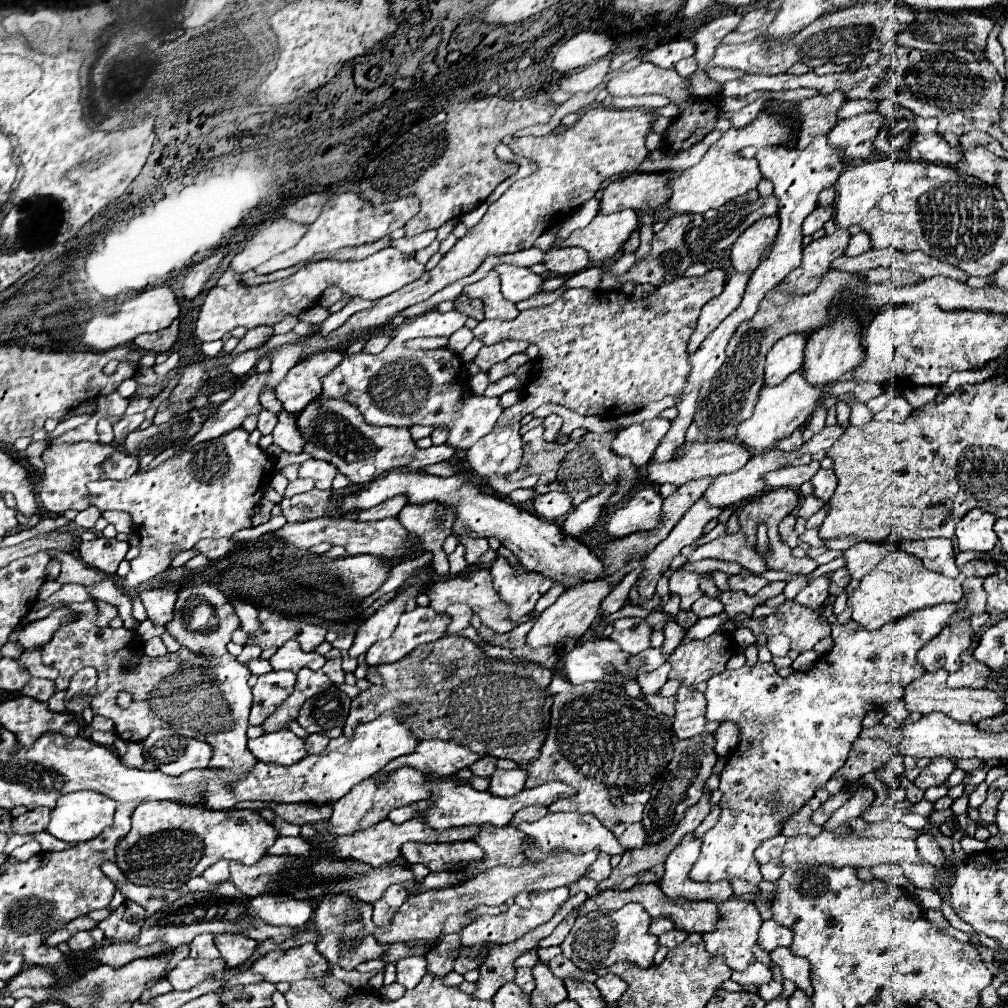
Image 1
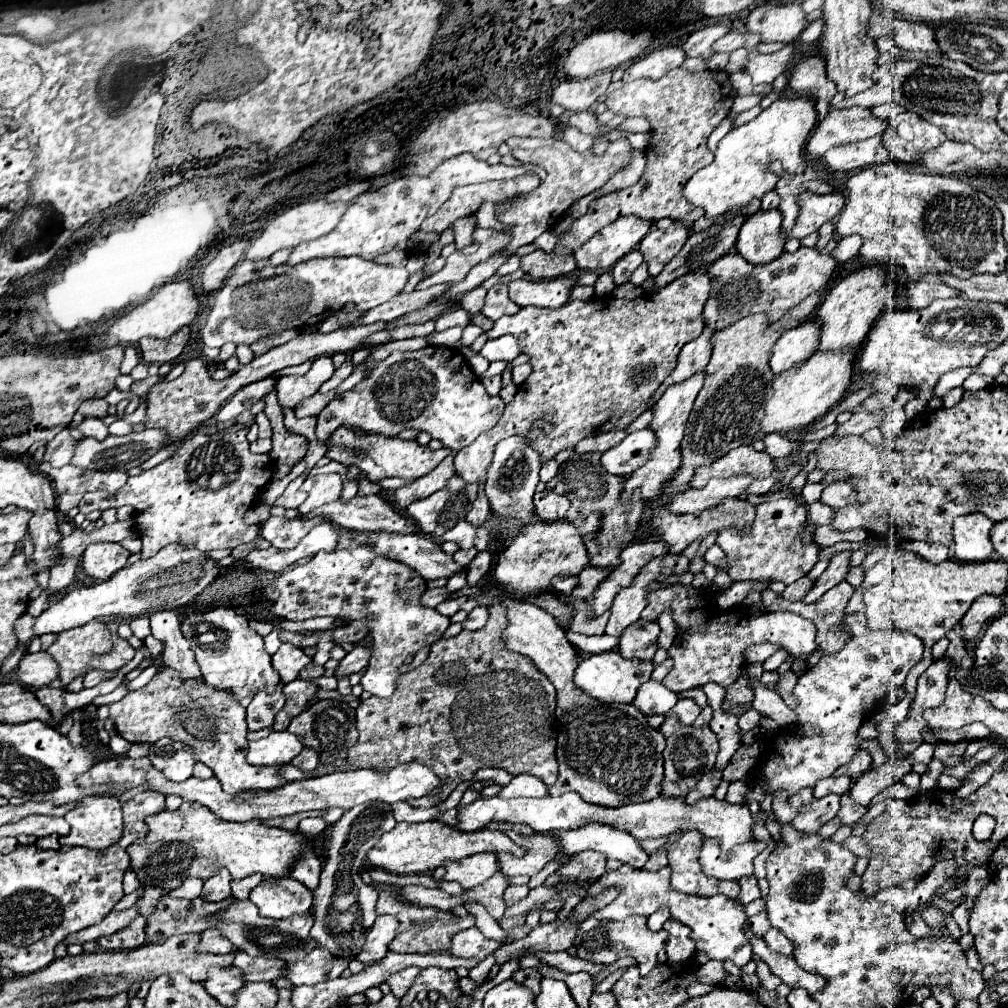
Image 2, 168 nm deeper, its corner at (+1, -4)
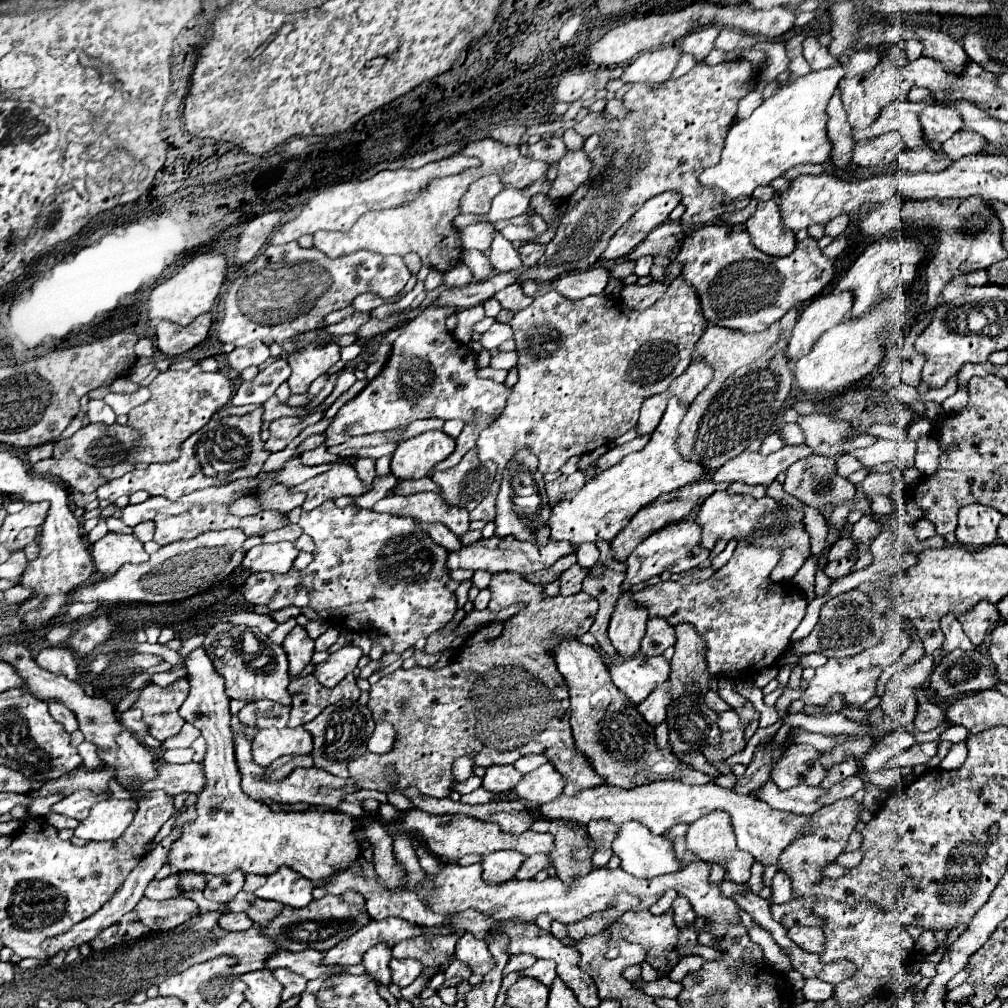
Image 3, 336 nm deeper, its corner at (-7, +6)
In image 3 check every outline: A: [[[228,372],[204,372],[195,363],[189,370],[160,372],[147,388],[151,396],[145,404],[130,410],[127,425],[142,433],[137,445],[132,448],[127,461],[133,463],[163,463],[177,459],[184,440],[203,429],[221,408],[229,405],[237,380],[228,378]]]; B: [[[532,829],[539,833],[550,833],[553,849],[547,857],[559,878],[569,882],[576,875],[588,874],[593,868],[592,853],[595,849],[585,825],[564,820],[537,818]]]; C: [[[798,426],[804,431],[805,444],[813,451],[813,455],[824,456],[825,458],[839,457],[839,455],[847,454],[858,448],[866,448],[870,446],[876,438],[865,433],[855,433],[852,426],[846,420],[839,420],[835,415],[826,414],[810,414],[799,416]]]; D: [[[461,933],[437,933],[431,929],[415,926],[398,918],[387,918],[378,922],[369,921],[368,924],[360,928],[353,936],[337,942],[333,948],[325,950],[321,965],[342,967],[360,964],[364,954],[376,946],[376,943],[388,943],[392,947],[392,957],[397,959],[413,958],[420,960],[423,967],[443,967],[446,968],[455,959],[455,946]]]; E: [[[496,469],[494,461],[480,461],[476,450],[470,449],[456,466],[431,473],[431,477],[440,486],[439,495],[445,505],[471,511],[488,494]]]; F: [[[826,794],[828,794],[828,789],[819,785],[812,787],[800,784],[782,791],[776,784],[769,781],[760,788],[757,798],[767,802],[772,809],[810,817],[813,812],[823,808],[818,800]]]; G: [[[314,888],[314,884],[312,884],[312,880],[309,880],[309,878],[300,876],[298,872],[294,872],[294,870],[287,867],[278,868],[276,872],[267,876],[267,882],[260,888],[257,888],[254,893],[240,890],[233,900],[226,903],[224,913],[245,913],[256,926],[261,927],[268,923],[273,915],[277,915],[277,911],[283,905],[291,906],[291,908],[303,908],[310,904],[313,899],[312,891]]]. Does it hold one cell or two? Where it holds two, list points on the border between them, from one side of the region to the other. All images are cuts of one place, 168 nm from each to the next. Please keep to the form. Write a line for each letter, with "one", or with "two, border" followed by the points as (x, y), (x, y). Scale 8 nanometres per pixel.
A: one
B: one
C: one
D: two, border (432, 931), (404, 938), (392, 947)
E: one
F: one
G: two, border (253, 893), (262, 899), (277, 901), (282, 905)

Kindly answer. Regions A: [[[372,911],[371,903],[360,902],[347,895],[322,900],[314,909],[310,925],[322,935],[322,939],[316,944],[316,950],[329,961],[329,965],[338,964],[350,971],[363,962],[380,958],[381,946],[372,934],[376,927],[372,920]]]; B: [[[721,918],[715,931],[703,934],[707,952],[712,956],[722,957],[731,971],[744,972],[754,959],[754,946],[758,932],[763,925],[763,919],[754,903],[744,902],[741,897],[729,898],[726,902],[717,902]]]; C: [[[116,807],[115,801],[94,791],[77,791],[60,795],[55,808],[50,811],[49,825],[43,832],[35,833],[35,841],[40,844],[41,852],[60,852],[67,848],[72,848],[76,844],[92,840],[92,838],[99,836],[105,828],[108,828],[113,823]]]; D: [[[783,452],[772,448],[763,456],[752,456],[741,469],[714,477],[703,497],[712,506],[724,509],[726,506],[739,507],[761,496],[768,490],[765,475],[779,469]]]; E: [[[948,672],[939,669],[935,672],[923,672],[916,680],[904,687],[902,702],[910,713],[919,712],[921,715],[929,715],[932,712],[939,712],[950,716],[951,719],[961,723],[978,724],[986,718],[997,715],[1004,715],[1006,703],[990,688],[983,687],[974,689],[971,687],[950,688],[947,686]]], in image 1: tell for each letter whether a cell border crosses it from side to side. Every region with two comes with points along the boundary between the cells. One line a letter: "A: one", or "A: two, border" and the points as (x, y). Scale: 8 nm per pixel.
A: one
B: one
C: two, border (45, 830), (51, 835), (63, 841), (68, 841), (73, 845)
D: one
E: one

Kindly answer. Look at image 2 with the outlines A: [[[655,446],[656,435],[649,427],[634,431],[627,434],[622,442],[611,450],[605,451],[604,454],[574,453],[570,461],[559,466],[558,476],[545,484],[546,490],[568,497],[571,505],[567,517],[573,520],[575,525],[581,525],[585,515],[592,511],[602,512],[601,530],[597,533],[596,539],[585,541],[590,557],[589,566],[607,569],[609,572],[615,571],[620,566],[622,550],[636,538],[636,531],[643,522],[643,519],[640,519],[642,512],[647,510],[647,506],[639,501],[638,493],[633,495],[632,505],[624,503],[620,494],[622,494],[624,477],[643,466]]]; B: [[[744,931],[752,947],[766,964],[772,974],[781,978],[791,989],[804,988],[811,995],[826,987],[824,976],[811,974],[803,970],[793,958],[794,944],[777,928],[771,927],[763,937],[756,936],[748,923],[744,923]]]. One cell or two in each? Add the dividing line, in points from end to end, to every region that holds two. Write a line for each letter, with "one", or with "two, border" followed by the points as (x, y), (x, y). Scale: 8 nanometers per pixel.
A: two, border (601, 455), (599, 462), (610, 473), (623, 477)
B: two, border (763, 936), (764, 942), (773, 951), (792, 956)

